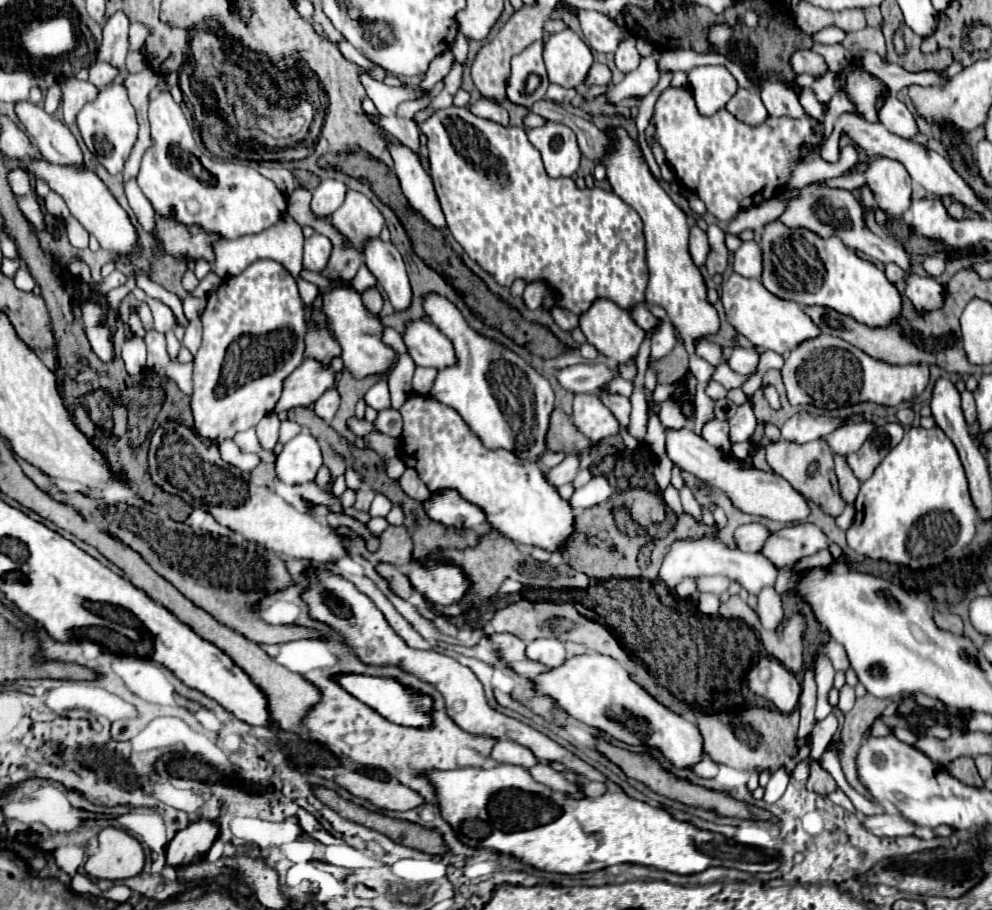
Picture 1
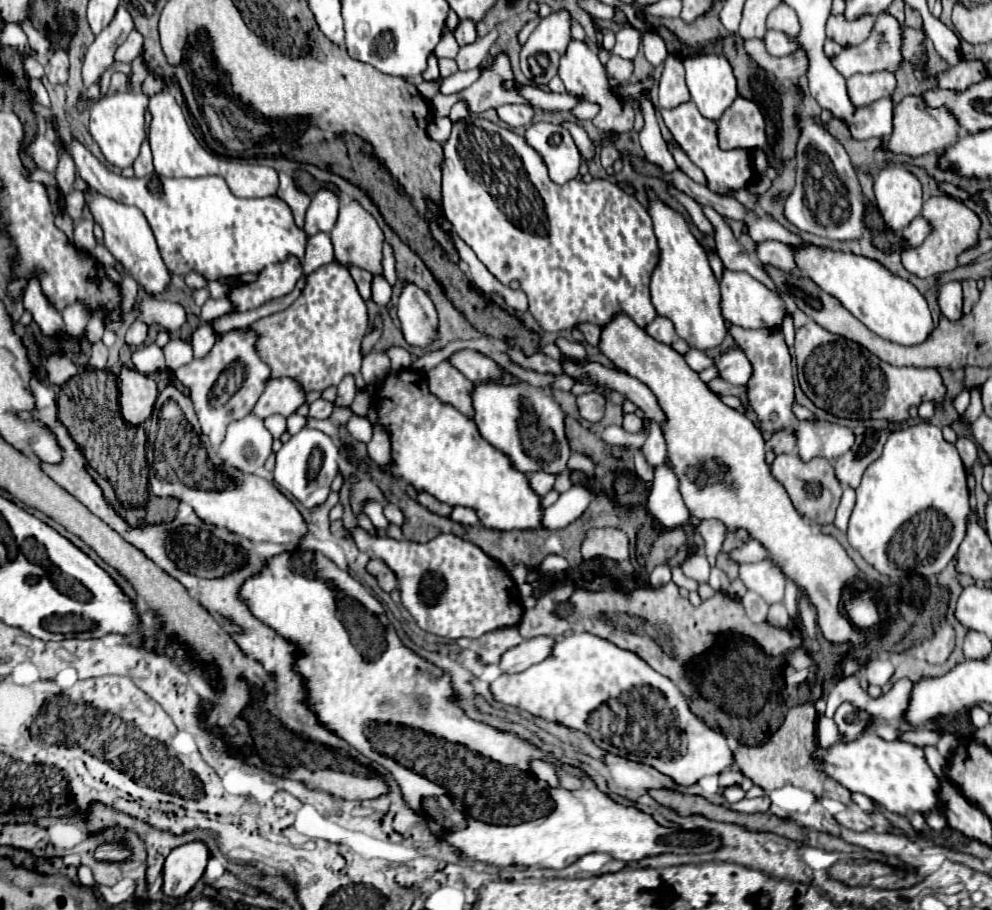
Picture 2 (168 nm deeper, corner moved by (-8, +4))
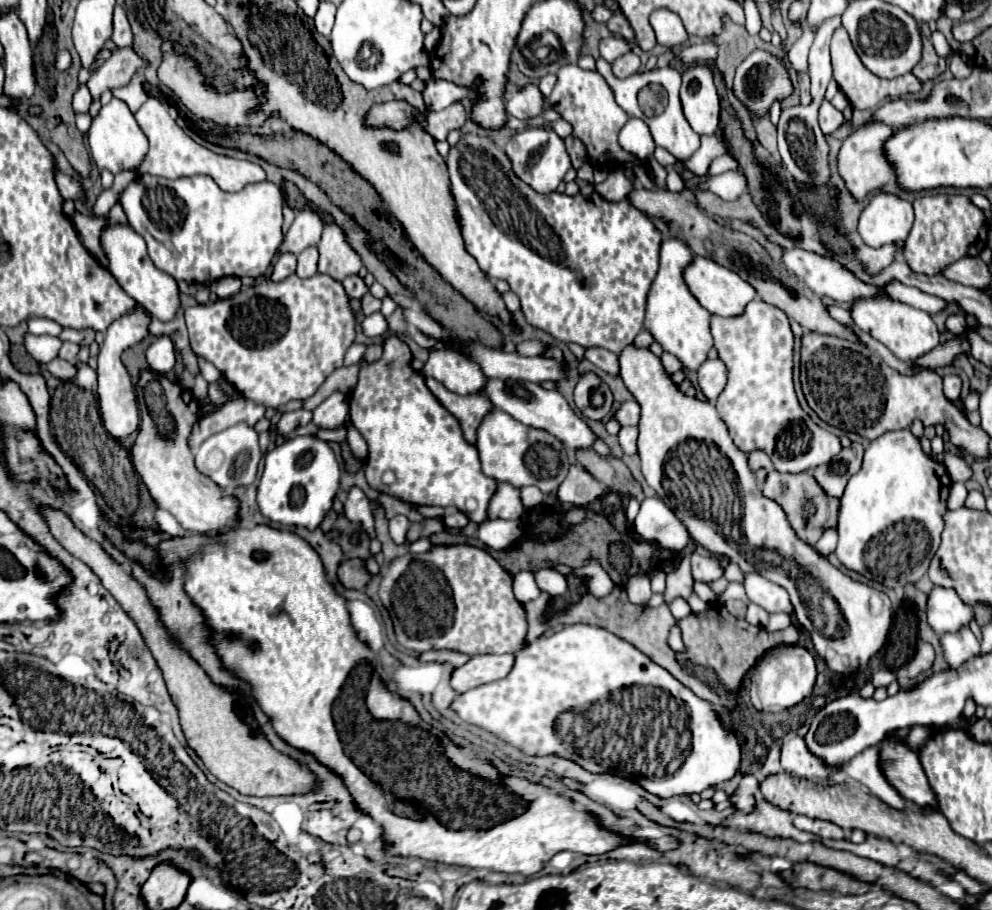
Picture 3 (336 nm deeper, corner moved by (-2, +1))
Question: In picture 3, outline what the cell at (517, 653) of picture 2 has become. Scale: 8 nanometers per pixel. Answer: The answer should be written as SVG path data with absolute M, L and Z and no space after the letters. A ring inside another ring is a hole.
M512 654L504 656L472 656L466 664L458 666L450 676L450 686L462 694L480 684L504 678L512 670Z

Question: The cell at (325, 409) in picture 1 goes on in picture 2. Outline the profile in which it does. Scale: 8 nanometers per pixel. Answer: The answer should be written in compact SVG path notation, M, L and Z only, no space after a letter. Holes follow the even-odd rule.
M318 399L310 405L310 417L316 417L316 419L328 419L332 411L334 411L334 403L326 399Z

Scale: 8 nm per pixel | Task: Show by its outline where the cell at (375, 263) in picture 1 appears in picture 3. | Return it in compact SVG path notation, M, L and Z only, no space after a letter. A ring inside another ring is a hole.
M414 332L412 338L430 352L430 358L422 370L424 376L436 378L448 390L462 396L484 392L486 378L480 372L480 368L476 368L476 364L468 364L468 360L460 360L460 356L456 356L456 352L450 352L450 350L444 350L444 352L434 350L432 340L422 332Z

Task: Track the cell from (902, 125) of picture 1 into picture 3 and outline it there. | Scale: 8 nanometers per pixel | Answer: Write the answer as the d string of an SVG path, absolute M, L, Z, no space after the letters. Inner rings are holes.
M824 100L818 108L818 124L820 124L820 130L824 134L830 134L834 130L838 130L842 126L844 118L842 118L842 112L836 110L828 100Z

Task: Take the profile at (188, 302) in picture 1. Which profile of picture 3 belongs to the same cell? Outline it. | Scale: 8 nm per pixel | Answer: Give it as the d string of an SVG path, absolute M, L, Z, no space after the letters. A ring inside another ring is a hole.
M296 274L284 278L282 282L264 280L226 300L186 308L184 318L194 354L212 362L242 396L266 408L284 406L290 400L310 398L312 394L308 392L308 386L316 392L320 384L342 366L344 354L356 336L356 314L348 304L342 284L320 274L308 280L300 280Z

